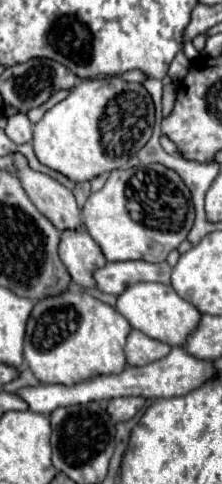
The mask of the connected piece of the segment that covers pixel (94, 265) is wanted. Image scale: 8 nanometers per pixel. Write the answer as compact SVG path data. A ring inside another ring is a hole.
M85 229L61 233L59 257L65 263L71 279L87 289L97 287L93 285L93 269L101 269L101 265L107 265L99 245L91 239Z

